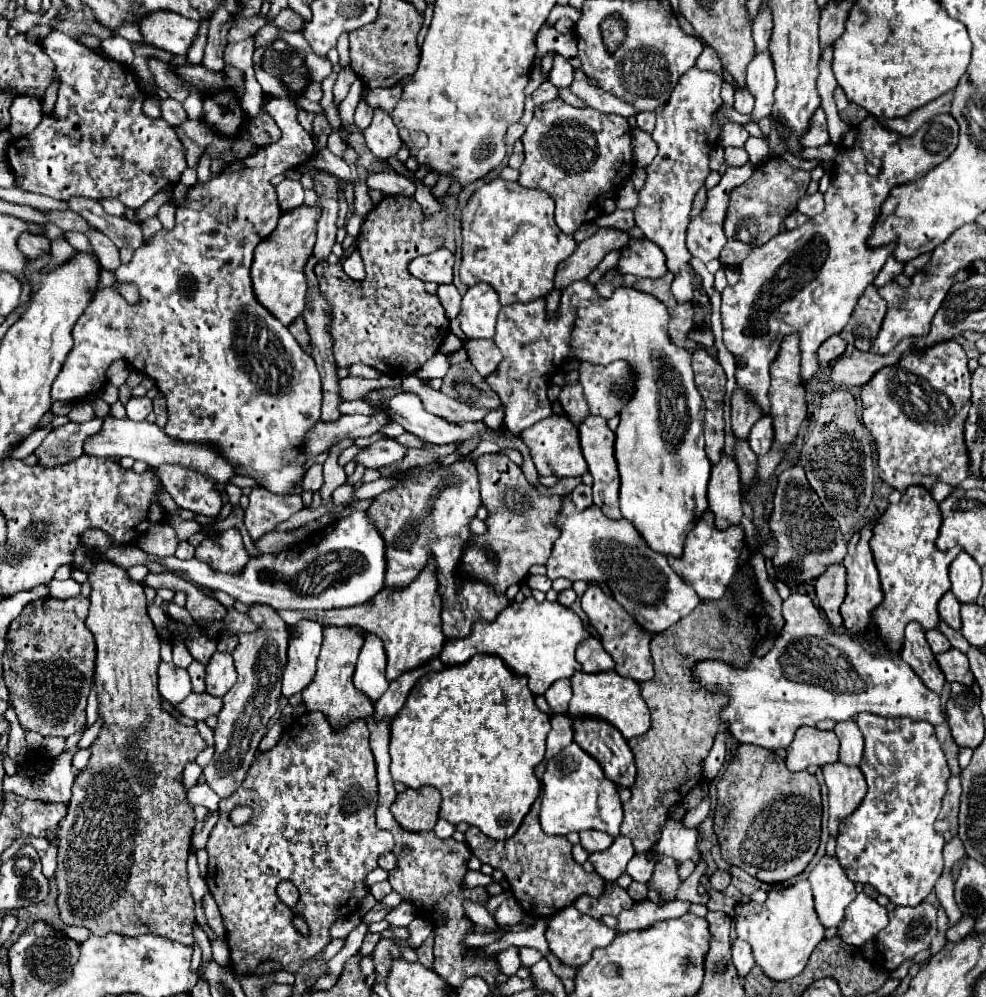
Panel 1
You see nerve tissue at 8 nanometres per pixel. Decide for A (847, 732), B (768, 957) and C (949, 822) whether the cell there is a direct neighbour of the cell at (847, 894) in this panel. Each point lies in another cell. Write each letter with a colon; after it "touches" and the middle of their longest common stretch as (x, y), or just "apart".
A: apart
B: touches (814, 905)
C: apart

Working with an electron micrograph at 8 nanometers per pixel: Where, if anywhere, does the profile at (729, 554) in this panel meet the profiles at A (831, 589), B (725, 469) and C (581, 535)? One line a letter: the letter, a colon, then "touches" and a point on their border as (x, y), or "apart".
A: apart
B: touches (715, 524)
C: touches (683, 579)

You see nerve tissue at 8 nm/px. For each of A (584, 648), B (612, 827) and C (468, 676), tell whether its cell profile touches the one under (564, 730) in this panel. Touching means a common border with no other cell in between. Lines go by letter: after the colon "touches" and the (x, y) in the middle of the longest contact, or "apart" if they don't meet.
A: apart
B: touches (551, 758)
C: touches (544, 753)

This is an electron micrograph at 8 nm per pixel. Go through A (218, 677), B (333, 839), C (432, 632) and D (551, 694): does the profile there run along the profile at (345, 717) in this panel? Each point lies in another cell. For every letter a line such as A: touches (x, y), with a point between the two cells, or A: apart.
A: apart
B: touches (329, 723)
C: touches (342, 626)
D: apart

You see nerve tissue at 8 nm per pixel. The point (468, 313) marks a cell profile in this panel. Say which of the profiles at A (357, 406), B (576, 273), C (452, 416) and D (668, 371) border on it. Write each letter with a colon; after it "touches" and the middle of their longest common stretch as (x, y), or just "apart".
A: apart
B: apart
C: apart
D: touches (496, 322)

